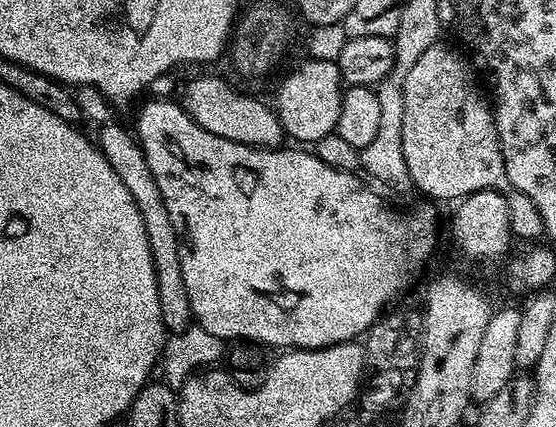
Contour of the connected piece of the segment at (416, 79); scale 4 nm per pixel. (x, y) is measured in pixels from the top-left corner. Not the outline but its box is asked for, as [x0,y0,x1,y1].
[402,44,506,200]

